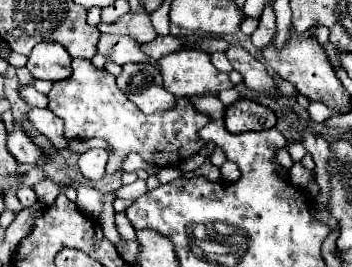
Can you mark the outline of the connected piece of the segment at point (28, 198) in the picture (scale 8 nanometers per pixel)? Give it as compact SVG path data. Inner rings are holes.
M23 185L23 187L17 189L17 199L19 199L19 203L21 203L23 207L31 207L31 205L35 205L37 195L35 195L33 189L29 189L29 187Z

